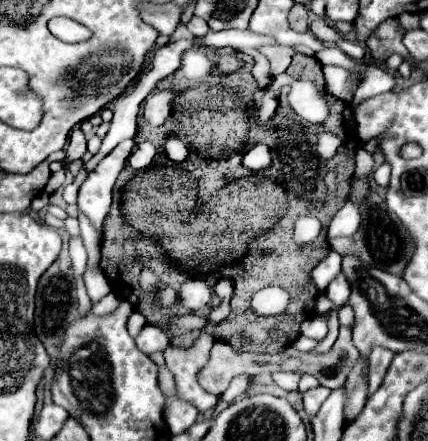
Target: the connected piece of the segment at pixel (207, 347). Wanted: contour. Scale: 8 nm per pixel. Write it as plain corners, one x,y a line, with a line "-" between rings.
203,331
188,349
170,343
164,351
164,363
176,381
176,395
184,401
190,401
200,413
216,407
218,401
216,395
206,393
198,385
198,373
208,363
213,344
214,337

